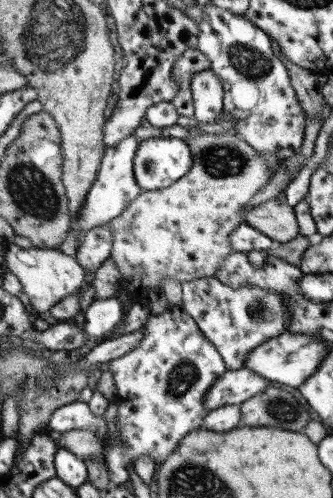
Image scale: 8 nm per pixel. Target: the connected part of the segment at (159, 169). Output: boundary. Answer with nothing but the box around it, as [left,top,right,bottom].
[133,136,192,191]

